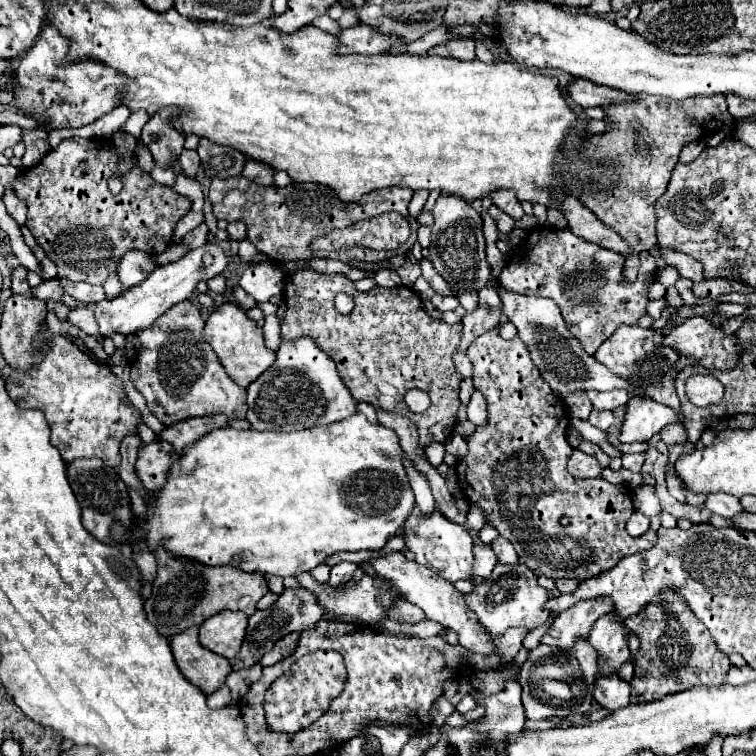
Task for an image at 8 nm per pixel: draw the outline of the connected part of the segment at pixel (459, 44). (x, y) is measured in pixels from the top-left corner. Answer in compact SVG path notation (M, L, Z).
M453 38L445 44L435 46L429 52L445 58L455 58L455 60L475 60L475 44L469 38Z

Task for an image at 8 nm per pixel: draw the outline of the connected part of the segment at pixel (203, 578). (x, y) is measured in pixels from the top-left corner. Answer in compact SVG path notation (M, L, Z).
M165 550L157 552L159 572L153 582L153 594L145 602L145 612L151 624L161 636L173 638L189 626L199 626L219 610L241 610L251 616L257 608L255 604L263 594L267 594L267 582L259 574L247 574L231 566L203 566L185 558L173 558Z

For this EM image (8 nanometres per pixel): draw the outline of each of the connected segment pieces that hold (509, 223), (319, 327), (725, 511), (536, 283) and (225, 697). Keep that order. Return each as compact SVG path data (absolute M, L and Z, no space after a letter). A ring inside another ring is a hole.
M491 206L491 208L489 208L489 214L491 214L491 218L497 222L499 232L509 234L509 232L515 228L515 220L513 220L509 214L505 214L503 210L499 210L497 206Z
M301 270L287 278L285 302L289 310L281 326L283 342L293 342L301 336L311 338L335 360L339 376L357 402L367 402L381 410L395 410L411 418L419 430L419 446L423 448L431 442L447 442L457 424L457 408L461 404L459 382L463 376L453 364L453 354L461 340L461 324L445 324L431 318L423 310L421 296L411 288L375 286L367 294L361 294L345 276L325 276L313 270ZM339 292L355 298L353 314L341 316L335 310L333 300ZM307 300L311 300L311 306L303 306ZM411 388L429 394L433 406L427 412L413 414L407 408L403 396Z
M719 492L717 494L707 494L707 510L711 510L713 514L719 514L723 518L733 518L733 516L745 512L739 498L723 494L723 492L721 494Z
M537 226L531 230L527 240L509 254L497 280L499 286L509 292L553 298L561 308L571 336L579 340L587 354L593 356L619 326L635 324L645 314L645 306L649 302L645 278L657 268L653 256L649 252L641 254L639 276L633 284L625 280L621 272L623 264L625 258L619 252L591 244L575 236L569 228L551 230L549 226Z
M227 686L219 688L215 694L211 694L211 696L207 698L207 704L209 704L211 710L221 710L221 708L225 708L229 702L231 702L231 694L229 694L229 688L227 688Z

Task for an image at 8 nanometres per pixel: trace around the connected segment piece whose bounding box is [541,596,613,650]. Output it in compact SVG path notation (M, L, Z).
M605 596L581 600L553 620L551 628L541 638L541 644L569 650L579 638L589 636L589 630L599 616L609 614L611 610L613 610L613 604Z

